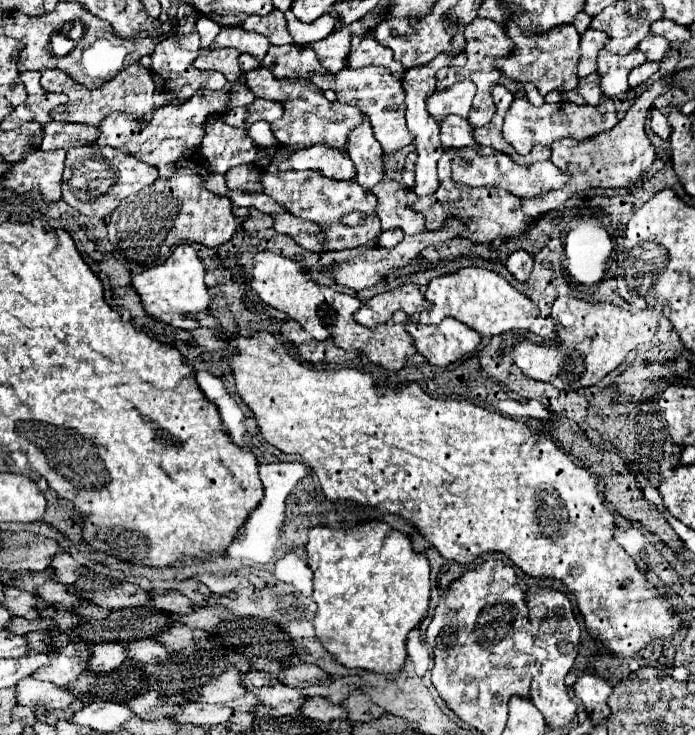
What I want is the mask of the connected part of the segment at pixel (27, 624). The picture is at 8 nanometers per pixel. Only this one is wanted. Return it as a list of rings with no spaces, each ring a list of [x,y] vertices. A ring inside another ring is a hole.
[[[13,618],[13,620],[9,622],[9,628],[7,628],[7,630],[9,630],[9,632],[13,632],[13,634],[17,634],[17,636],[25,636],[25,634],[35,632],[35,630],[39,630],[39,628],[37,628],[37,620]]]

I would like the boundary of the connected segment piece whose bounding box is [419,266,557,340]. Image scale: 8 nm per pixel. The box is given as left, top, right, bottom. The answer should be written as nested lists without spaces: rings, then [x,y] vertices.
[[[469,266],[455,274],[439,276],[429,282],[425,298],[431,302],[431,310],[419,316],[421,324],[439,324],[443,318],[451,316],[467,324],[469,328],[477,330],[481,336],[497,336],[505,332],[527,330],[537,334],[539,338],[551,338],[551,340],[557,338],[553,326],[541,318],[539,308],[533,300],[517,292],[501,274],[489,272],[485,268]]]

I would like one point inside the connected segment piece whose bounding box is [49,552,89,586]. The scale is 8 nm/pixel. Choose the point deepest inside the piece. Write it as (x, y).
(66, 570)

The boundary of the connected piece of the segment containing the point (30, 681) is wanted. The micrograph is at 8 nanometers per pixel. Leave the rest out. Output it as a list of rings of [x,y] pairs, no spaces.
[[[25,678],[15,686],[15,700],[21,706],[45,706],[49,710],[67,708],[73,702],[73,694],[51,682],[41,682],[35,678]]]

